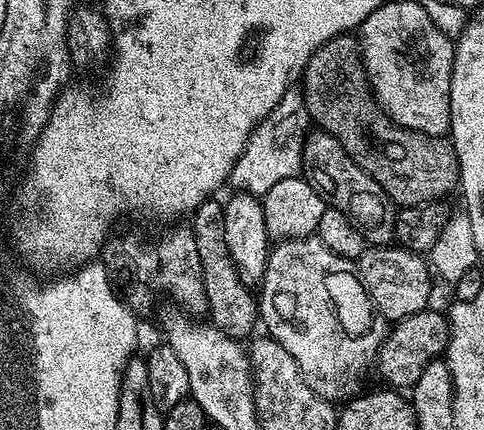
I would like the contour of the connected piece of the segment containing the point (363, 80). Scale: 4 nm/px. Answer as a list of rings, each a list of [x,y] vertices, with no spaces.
[[[357,35],[334,36],[324,42],[324,46],[316,49],[300,77],[300,90],[306,97],[306,108],[310,111],[311,121],[321,131],[338,139],[346,153],[390,195],[395,205],[438,202],[446,198],[442,196],[448,195],[453,188],[455,191],[458,184],[458,155],[453,143],[446,136],[429,136],[427,132],[405,128],[391,119],[374,96],[374,89],[370,87],[370,77],[366,75],[366,65],[362,62],[362,49]]]

